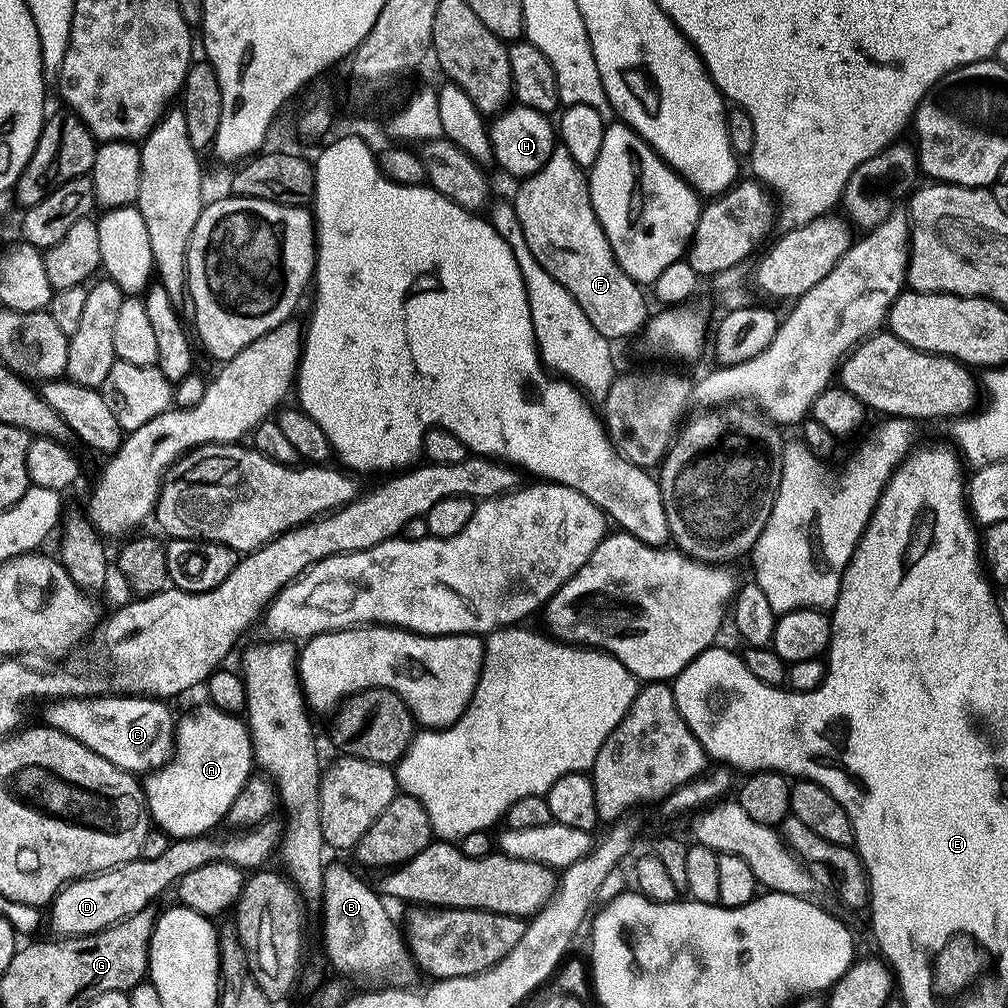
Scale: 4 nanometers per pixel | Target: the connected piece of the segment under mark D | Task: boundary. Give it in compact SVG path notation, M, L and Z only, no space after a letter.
M267 820L256 829L238 832L230 838L219 836L200 837L194 840L175 841L170 850L156 860L133 860L122 867L109 872L99 873L85 880L76 881L61 889L51 903L52 912L48 914L49 925L55 935L62 938L69 936L89 936L112 928L130 917L147 911L152 902L160 897L171 885L177 885L186 875L216 862L227 862L243 870L258 870L281 847L282 826Z

